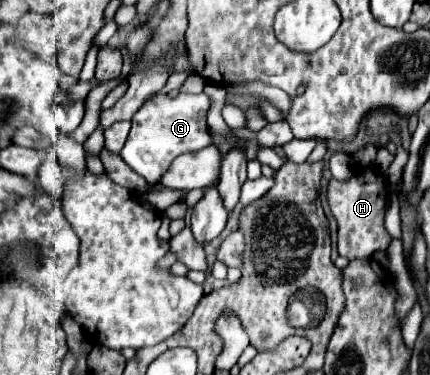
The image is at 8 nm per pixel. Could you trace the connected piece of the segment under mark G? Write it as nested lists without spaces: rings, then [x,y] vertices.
[[[179,92],[175,98],[169,94],[157,94],[149,98],[149,102],[145,102],[145,106],[141,106],[141,110],[137,110],[133,116],[127,142],[119,156],[149,184],[157,184],[177,156],[185,152],[197,152],[213,144],[207,128],[207,110],[209,98],[205,94]]]

